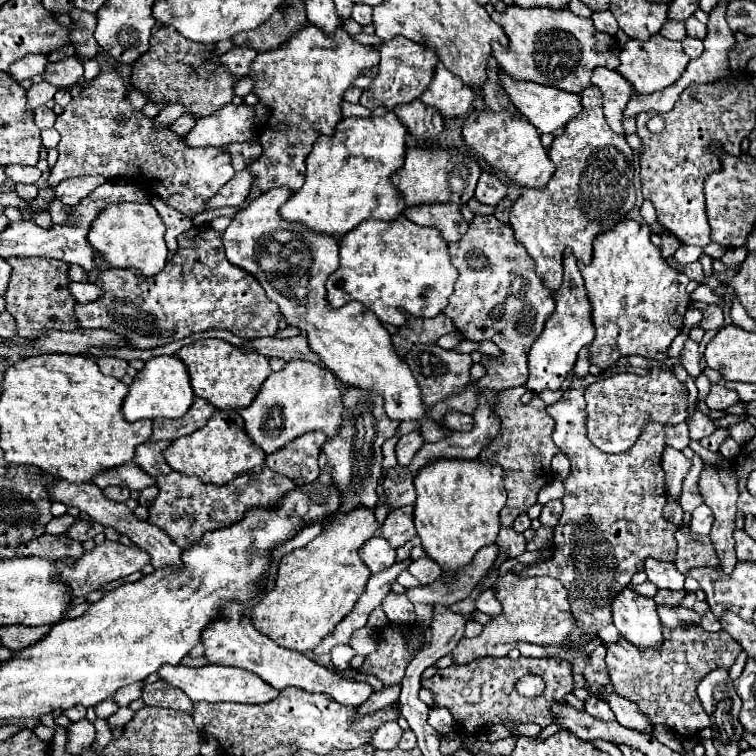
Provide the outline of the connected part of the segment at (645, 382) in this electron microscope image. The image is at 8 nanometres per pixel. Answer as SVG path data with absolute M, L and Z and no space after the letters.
M651 368L647 376L635 374L615 374L591 384L585 392L587 400L587 430L591 442L603 452L627 452L631 444L635 444L641 428L647 422L661 424L679 424L685 422L687 406L689 406L689 390L677 376L669 370Z

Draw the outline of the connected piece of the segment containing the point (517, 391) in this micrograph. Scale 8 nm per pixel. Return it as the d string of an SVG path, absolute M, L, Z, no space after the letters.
M525 386L499 392L495 412L501 418L501 432L497 440L493 440L493 444L489 444L489 448L485 448L485 452L479 456L481 460L495 460L505 468L507 504L501 510L501 524L513 524L519 514L527 512L529 506L537 502L539 490L551 480L551 460L559 452L551 440L555 420L545 412L545 404L539 396L533 396L527 404L523 404L521 396L525 392Z

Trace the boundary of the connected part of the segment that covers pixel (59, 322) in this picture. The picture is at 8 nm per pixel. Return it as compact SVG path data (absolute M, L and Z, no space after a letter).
M31 256L31 258L9 258L13 268L9 292L5 294L7 312L17 320L17 334L21 338L39 338L47 330L75 330L79 320L75 316L77 300L69 292L71 278L67 274L69 264L63 260Z

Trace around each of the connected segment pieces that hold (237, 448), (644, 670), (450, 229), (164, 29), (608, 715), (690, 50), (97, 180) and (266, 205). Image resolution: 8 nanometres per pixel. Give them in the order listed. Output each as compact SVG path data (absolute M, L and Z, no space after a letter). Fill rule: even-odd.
M215 410L207 426L171 442L171 446L163 452L163 456L175 472L181 472L185 476L197 476L203 482L219 486L231 482L235 476L247 472L253 474L261 472L265 462L265 452L247 436L243 418L237 412L225 412L225 410Z
M689 624L689 626L677 626L667 628L663 626L663 644L657 648L639 648L625 638L619 638L617 642L607 646L607 672L613 684L615 694L635 702L639 710L649 718L651 724L665 724L679 732L683 738L695 736L699 730L707 728L709 716L701 706L701 700L697 696L697 684L703 680L705 674L709 674L715 668L731 668L737 654L741 652L741 646L727 634L727 632L707 632L701 626Z
M419 204L405 208L403 216L419 226L435 226L447 242L461 240L469 228L457 204Z
M159 26L151 36L151 48L133 64L131 84L151 96L153 102L169 100L185 104L187 112L197 114L197 118L213 114L217 108L229 104L235 96L233 86L239 80L223 64L217 64L213 72L205 68L205 60L211 56L215 46L197 44L183 38L173 26Z
M589 696L585 700L585 712L595 716L595 718L601 718L601 720L615 720L615 714L611 712L609 704L605 700L595 698L595 696Z
M687 36L681 44L683 44L683 50L685 50L691 58L699 58L699 56L703 54L703 42L701 42L701 40L697 40L697 38Z
M79 176L79 178L67 178L63 180L53 192L57 192L57 198L67 206L77 206L85 196L89 196L97 186L105 182L103 176Z
M287 186L267 190L235 214L223 234L223 246L229 262L257 278L267 298L279 306L285 322L307 334L309 348L313 348L321 362L335 372L343 384L381 392L387 416L399 422L419 420L419 432L425 442L437 442L449 436L449 430L427 418L417 382L409 366L395 356L391 336L377 316L361 302L347 302L341 308L329 306L325 282L329 274L339 268L339 244L329 234L319 234L301 222L281 218L279 208L291 194L291 188Z

